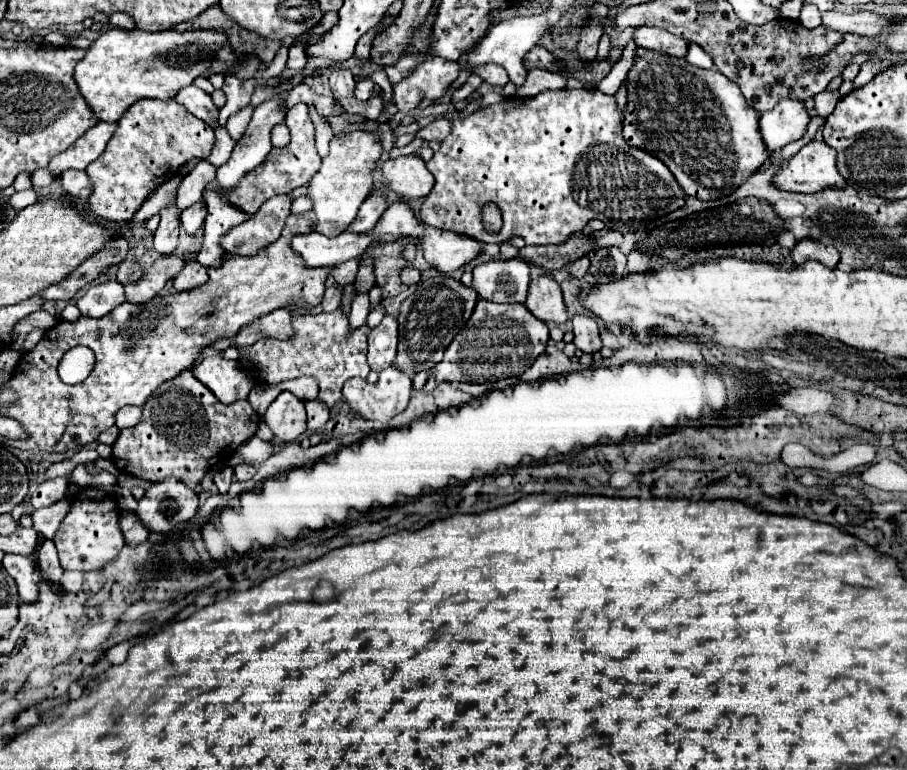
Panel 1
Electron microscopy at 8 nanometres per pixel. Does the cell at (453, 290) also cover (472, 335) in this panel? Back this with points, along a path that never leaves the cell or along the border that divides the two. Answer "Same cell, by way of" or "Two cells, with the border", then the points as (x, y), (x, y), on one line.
Two cells, with the border (441, 360), (453, 338), (456, 338), (457, 334), (464, 329), (465, 324), (473, 315), (473, 310), (480, 298)

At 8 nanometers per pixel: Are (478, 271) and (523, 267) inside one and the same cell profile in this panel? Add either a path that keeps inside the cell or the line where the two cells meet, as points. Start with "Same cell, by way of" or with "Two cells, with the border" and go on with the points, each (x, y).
Same cell, by way of (501, 266)

